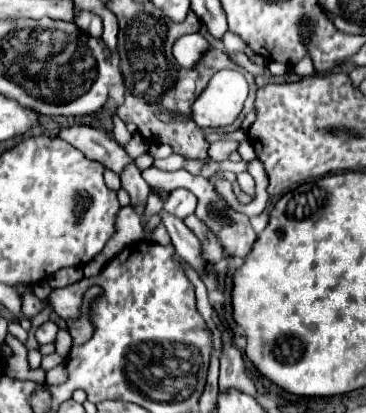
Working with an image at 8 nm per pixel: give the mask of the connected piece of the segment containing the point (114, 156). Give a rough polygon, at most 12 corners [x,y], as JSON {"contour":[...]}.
{"contour":[[89,125],[59,137],[87,159],[121,173],[135,161],[113,137]]}

